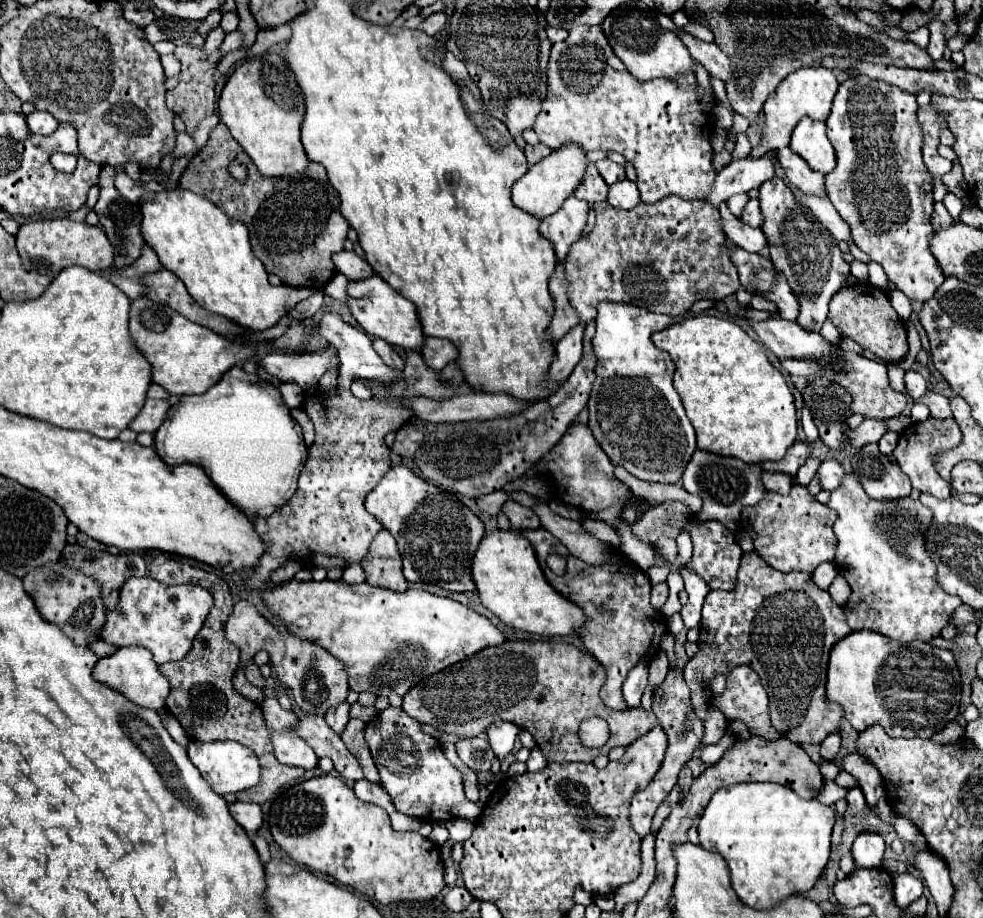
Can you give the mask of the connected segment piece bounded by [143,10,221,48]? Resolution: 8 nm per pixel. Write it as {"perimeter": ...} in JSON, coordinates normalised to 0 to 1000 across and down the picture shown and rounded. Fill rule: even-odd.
{"perimeter":[[[158,13],[160,24],[152,26],[148,31],[148,44],[150,46],[162,46],[162,44],[172,44],[178,50],[200,50],[204,52],[209,48],[209,41],[221,26],[225,24],[225,13],[217,13],[211,17],[211,22],[180,22],[180,20],[170,20],[166,13]]]}

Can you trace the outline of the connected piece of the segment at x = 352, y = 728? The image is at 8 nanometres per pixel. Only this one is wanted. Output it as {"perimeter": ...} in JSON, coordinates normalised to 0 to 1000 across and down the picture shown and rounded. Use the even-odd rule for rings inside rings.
{"perimeter":[[[357,782],[355,789],[353,789],[353,793],[347,797],[347,806],[355,815],[355,819],[363,826],[363,830],[367,832],[371,847],[377,850],[377,852],[386,852],[386,843],[384,843],[384,837],[379,832],[375,813],[371,808],[369,795],[371,795],[371,789],[367,784],[363,784],[363,782]]]}

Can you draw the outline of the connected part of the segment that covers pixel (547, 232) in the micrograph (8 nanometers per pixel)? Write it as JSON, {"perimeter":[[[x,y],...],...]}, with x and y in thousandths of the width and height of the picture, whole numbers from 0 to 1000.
{"perimeter":[[[579,214],[563,235],[550,240],[548,253],[565,266],[567,283],[575,283],[581,266],[591,259],[591,253],[597,244],[597,233],[599,222],[595,218]]]}

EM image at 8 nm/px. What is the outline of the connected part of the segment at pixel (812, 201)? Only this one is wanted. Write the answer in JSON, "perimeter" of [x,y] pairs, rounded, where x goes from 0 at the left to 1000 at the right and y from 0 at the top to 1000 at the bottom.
{"perimeter":[[[811,209],[809,218],[815,224],[823,227],[827,231],[827,235],[847,255],[849,261],[866,261],[864,246],[860,244],[860,240],[856,240],[856,235],[851,233],[851,229],[845,222],[841,211],[833,211],[831,214],[831,211],[815,211],[815,209]]]}

